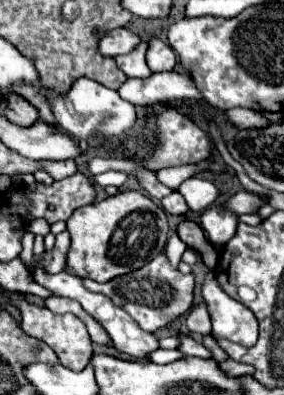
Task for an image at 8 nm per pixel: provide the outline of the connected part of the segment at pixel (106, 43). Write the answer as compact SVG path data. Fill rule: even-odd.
M113 29L111 33L107 33L101 43L99 49L103 55L107 57L115 57L115 55L123 55L129 53L133 47L137 47L141 41L141 37L129 29Z

